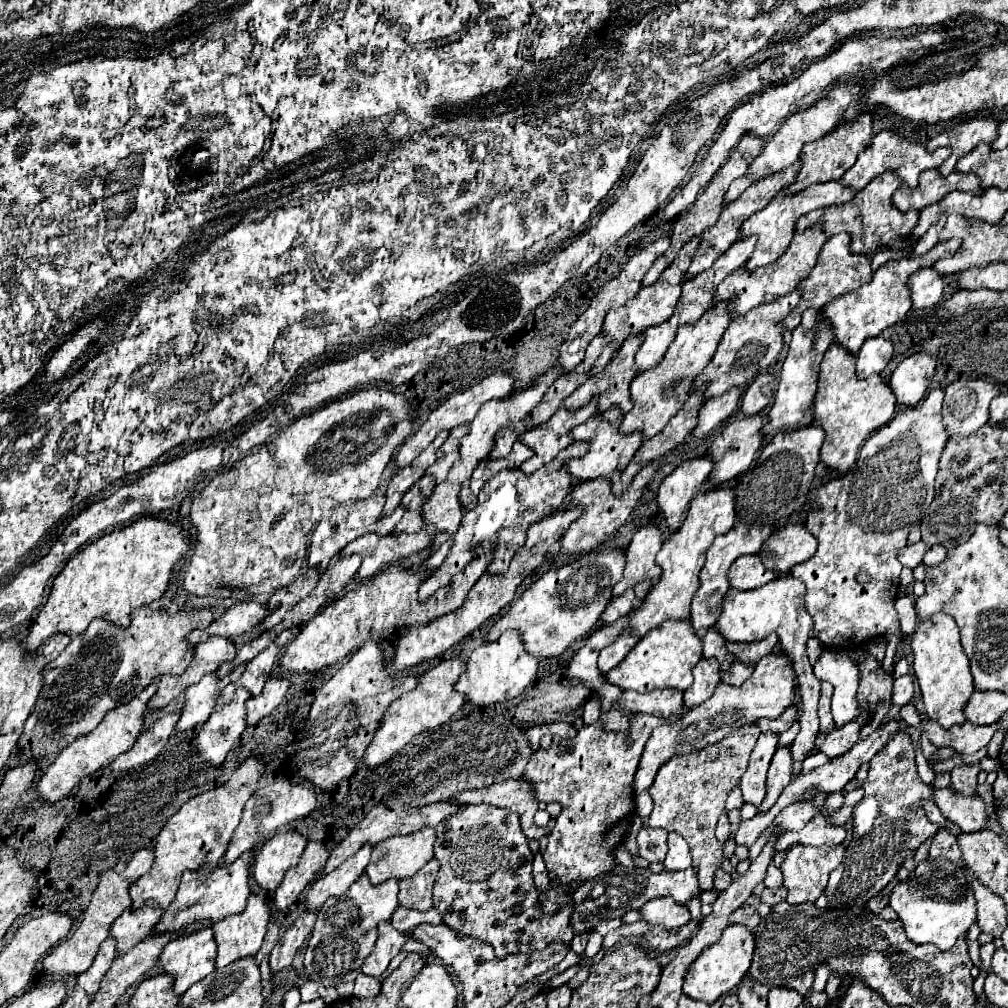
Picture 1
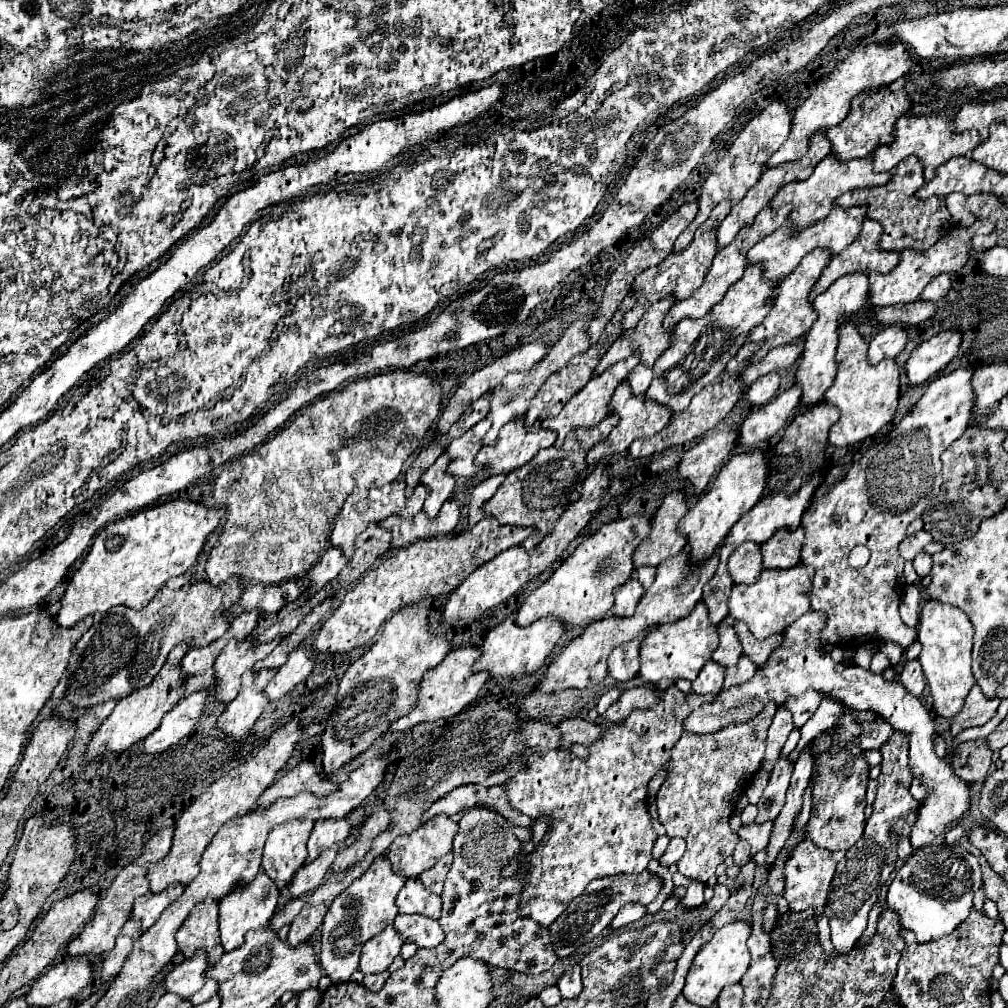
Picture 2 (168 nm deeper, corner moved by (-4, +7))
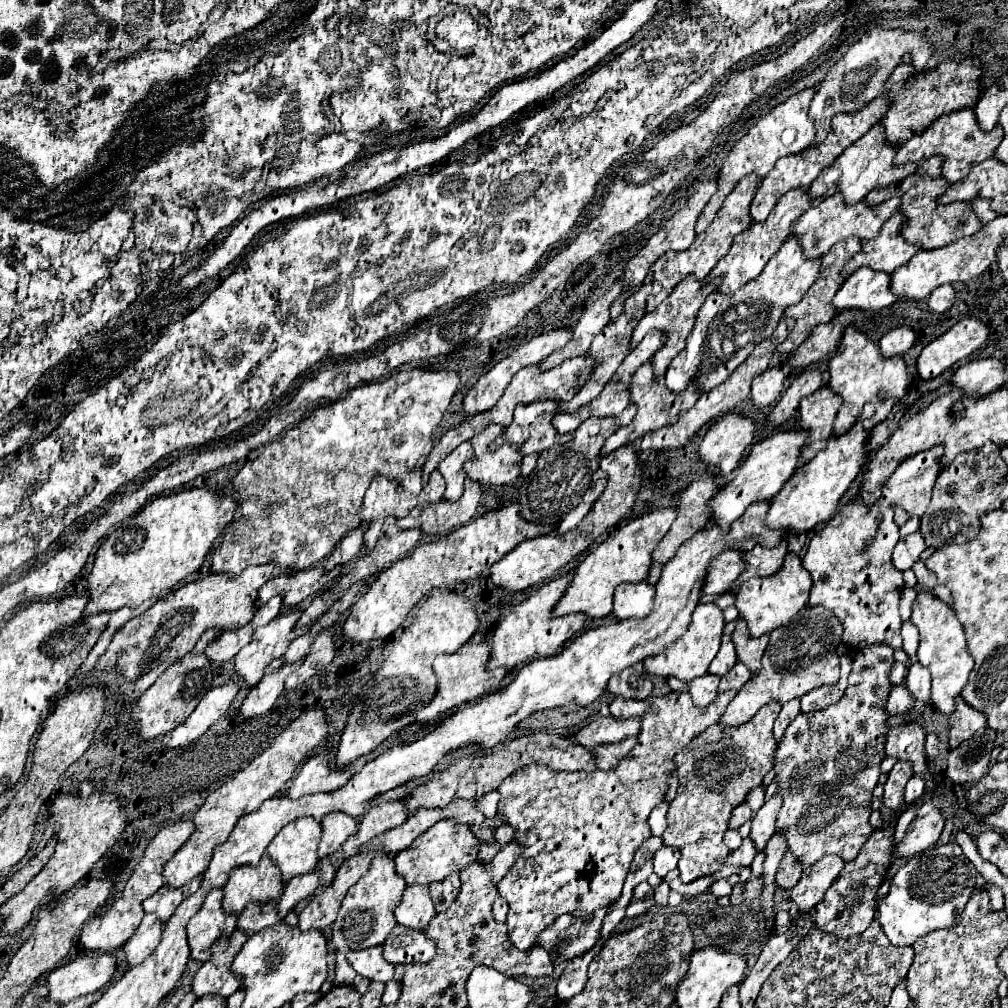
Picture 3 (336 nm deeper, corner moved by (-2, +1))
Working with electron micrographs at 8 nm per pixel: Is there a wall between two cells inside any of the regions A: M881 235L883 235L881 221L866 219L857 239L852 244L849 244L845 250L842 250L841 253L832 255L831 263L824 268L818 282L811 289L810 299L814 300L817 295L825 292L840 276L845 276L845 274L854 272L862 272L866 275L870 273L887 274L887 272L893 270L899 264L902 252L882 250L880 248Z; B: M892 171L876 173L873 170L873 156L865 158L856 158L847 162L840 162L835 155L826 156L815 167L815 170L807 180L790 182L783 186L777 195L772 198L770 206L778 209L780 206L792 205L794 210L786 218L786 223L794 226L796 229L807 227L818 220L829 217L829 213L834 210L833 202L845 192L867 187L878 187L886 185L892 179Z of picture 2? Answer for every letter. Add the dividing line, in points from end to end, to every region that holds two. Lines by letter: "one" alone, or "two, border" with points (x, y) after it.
A: one
B: one

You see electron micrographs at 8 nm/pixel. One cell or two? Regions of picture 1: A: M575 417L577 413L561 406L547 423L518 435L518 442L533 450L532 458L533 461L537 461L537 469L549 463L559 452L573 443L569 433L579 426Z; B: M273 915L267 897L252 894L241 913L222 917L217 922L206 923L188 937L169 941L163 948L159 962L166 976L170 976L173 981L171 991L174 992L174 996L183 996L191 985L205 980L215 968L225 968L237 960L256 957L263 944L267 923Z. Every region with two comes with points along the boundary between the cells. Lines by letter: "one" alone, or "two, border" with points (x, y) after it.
A: one
B: two, border (211, 923), (210, 929), (216, 947), (215, 967)

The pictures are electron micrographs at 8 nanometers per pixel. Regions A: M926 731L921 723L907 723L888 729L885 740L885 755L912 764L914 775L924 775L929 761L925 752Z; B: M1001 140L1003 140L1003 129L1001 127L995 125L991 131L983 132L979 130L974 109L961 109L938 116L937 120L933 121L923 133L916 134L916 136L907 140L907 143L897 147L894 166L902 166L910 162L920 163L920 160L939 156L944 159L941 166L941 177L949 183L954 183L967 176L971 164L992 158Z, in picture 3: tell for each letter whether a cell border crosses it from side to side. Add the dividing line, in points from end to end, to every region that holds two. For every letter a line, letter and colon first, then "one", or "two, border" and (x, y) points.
A: one
B: one

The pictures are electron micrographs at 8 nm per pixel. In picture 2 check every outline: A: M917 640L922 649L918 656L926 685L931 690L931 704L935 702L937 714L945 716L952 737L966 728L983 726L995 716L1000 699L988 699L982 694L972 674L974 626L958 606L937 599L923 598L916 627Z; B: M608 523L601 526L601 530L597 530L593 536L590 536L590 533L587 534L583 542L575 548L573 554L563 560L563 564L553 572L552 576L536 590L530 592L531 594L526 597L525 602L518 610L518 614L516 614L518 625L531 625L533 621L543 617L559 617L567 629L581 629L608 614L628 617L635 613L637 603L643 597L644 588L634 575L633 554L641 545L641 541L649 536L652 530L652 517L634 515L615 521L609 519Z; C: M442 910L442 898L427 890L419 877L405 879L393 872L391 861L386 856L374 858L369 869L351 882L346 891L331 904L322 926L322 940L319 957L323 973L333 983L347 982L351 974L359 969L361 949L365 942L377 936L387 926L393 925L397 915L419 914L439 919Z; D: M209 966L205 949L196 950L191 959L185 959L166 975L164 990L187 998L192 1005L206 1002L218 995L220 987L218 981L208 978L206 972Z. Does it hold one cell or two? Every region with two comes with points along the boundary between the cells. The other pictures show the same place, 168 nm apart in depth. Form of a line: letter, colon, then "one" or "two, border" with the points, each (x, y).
A: two, border (975, 683), (964, 697), (960, 710), (948, 721)
B: two, border (634, 575), (621, 583), (613, 591), (611, 613)
C: two, border (406, 879), (395, 896), (395, 905), (399, 912)
D: one

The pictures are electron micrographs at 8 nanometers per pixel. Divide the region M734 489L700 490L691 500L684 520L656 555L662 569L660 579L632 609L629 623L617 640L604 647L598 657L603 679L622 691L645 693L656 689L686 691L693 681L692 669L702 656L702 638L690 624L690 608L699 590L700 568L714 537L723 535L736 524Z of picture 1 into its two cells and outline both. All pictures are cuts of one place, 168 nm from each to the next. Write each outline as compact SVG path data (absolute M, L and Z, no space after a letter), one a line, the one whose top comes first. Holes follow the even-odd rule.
M717 487L698 492L691 500L679 529L664 541L656 555L656 565L662 569L660 579L651 586L647 596L632 609L629 623L621 631L620 636L617 636L617 640L613 640L613 643L604 647L600 652L598 657L600 674L607 674L608 671L620 665L636 643L649 631L661 627L664 621L690 620L690 608L693 597L700 587L699 573L704 565L706 550L713 544L714 537L723 535L736 523L734 489Z
M690 620L664 621L661 627L643 636L635 647L603 679L622 691L645 693L656 689L686 691L693 681L692 669L702 656L702 638L696 634Z

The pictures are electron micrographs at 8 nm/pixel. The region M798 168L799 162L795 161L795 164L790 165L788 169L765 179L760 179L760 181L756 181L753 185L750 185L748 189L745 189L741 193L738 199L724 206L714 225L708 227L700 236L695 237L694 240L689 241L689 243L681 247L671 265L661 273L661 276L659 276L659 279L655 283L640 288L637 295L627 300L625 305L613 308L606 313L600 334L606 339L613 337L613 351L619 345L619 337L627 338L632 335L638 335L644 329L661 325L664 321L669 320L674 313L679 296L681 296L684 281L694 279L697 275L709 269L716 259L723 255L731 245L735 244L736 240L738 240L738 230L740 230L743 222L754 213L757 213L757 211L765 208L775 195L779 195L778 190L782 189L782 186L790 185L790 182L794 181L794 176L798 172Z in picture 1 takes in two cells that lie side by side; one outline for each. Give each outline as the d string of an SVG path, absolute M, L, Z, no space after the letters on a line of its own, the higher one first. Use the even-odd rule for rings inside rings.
M795 161L795 164L790 165L788 169L785 169L776 175L756 181L753 185L750 185L748 189L745 189L738 199L735 199L732 203L728 203L728 205L724 206L717 222L700 234L701 241L688 270L686 270L686 273L682 276L682 280L689 281L694 279L697 275L700 275L703 271L709 269L716 259L723 255L731 245L735 244L736 240L738 240L738 230L740 230L743 222L754 213L757 213L757 211L761 211L761 209L765 208L775 195L779 195L778 190L782 189L782 186L790 185L790 182L794 181L794 176L798 172L798 168L799 162Z
M700 236L694 238L694 240L689 241L685 244L674 257L673 262L663 273L659 276L659 279L647 287L642 287L637 292L637 295L632 299L626 301L625 305L619 306L619 308L613 308L608 313L606 313L605 320L603 321L603 326L601 328L600 334L603 338L613 337L613 351L615 347L619 345L619 337L629 337L632 335L638 335L656 325L661 325L664 321L669 320L678 303L679 296L681 296L682 276L688 270L693 256L695 255L698 245L701 239Z

